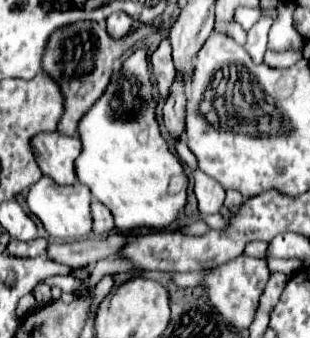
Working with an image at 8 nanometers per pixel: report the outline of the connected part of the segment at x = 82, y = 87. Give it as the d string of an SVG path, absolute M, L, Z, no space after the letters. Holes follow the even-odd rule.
M75 22L65 28L59 28L49 38L41 70L49 72L53 80L57 80L57 86L61 88L61 94L65 96L65 112L57 124L57 130L61 134L73 136L77 130L79 118L95 104L95 100L103 94L103 90L109 84L109 78L113 74L113 62L125 52L123 44L119 40L113 40L107 36L105 28L97 22ZM67 40L75 40L75 48L67 48Z

